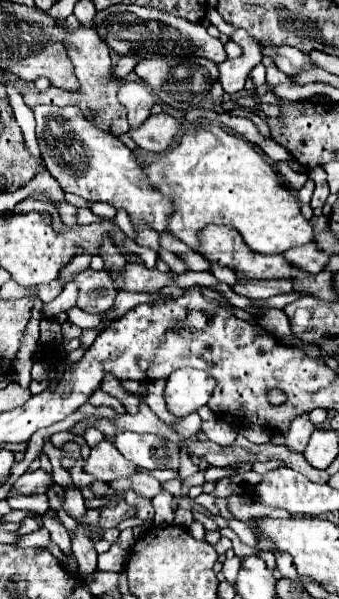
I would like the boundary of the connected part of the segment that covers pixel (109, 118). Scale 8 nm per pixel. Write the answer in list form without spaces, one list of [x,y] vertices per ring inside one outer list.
[[[88,27],[68,31],[68,37],[66,37],[64,45],[68,49],[70,59],[74,61],[74,73],[80,81],[80,91],[68,93],[68,91],[60,91],[56,87],[48,87],[46,91],[36,91],[32,85],[24,85],[24,87],[20,87],[24,103],[28,107],[36,107],[36,105],[42,105],[42,103],[50,103],[50,105],[58,105],[58,107],[74,105],[84,113],[84,117],[88,117],[88,121],[92,121],[102,131],[112,133],[112,135],[126,133],[128,131],[126,107],[116,97],[118,89],[120,89],[120,83],[112,79],[112,61],[110,61],[108,45],[100,39],[100,35],[94,29],[88,29]]]

